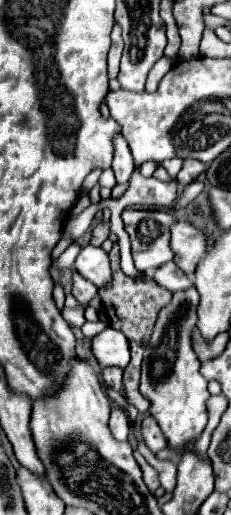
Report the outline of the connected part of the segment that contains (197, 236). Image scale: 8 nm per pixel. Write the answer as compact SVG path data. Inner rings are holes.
M177 222L171 232L171 246L175 252L175 264L187 274L193 276L197 262L207 252L207 234L197 230L189 222Z

